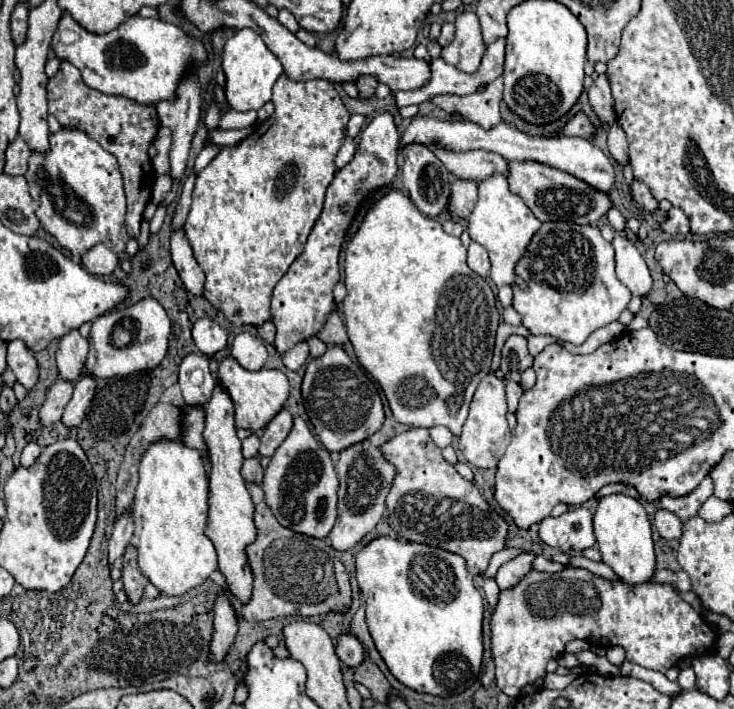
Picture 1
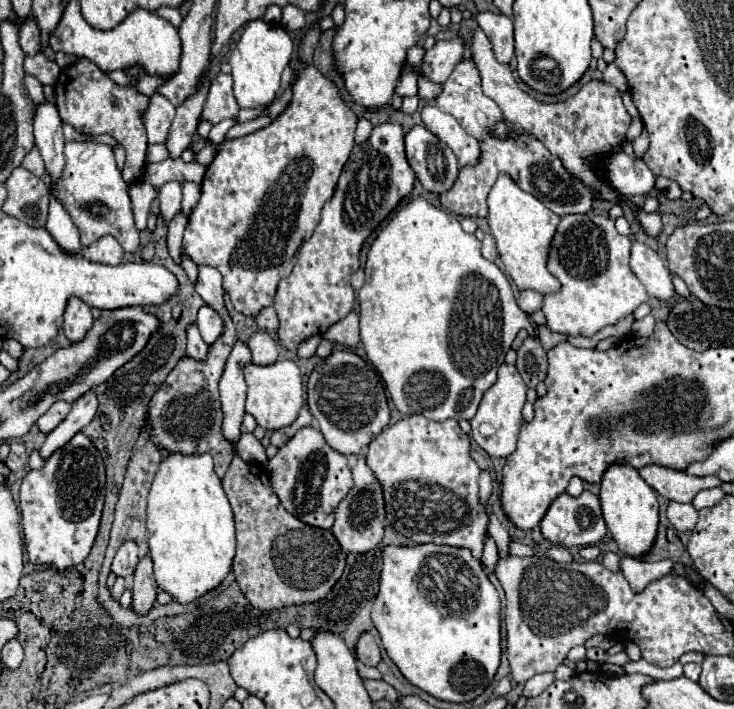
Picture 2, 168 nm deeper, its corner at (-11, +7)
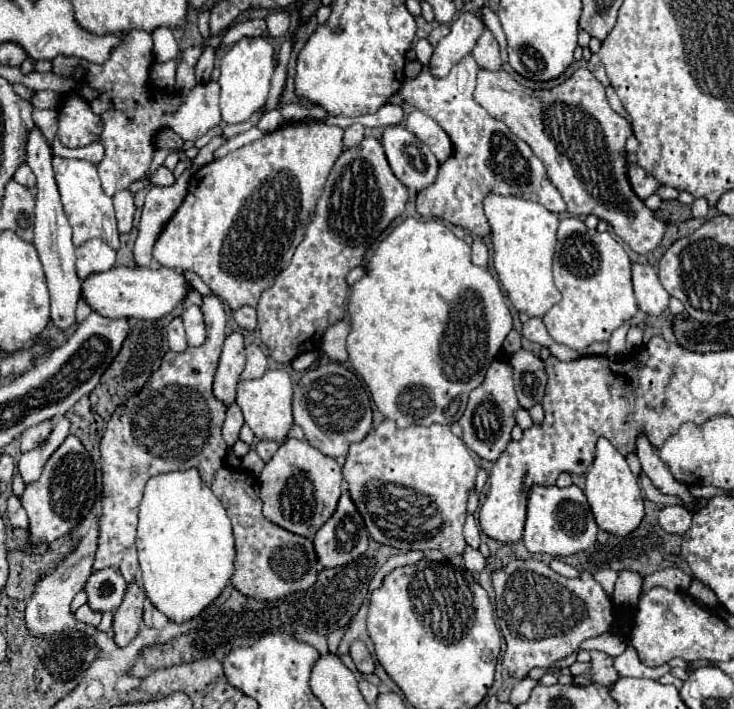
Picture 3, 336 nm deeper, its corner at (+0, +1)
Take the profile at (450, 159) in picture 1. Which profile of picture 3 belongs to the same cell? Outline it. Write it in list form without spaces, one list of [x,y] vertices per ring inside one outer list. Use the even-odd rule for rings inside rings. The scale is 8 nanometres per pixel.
[[[420,110],[410,112],[406,118],[406,128],[412,134],[416,134],[416,138],[420,138],[420,142],[424,142],[440,162],[444,162],[452,154],[452,144],[448,134],[444,134],[438,122],[434,122],[424,112]]]

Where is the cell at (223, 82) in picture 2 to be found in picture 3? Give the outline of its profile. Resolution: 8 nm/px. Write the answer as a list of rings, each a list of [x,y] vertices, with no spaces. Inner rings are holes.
[[[132,30],[124,34],[122,42],[112,50],[110,58],[104,64],[92,64],[76,56],[56,56],[52,60],[52,72],[62,78],[70,78],[74,68],[78,66],[84,70],[84,80],[88,82],[88,86],[98,90],[98,98],[112,102],[112,110],[100,114],[102,132],[98,136],[98,142],[104,146],[104,158],[98,164],[98,174],[108,196],[126,190],[134,180],[142,178],[148,172],[148,166],[156,152],[154,140],[162,128],[170,128],[182,140],[194,142],[196,138],[218,126],[222,120],[218,108],[218,82],[196,84],[186,94],[166,94],[150,84],[152,36],[144,30]]]

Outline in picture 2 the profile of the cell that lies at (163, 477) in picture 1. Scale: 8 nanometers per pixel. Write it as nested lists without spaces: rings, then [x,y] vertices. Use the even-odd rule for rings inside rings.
[[[171,452],[161,460],[147,498],[147,532],[155,580],[181,604],[197,600],[225,580],[235,556],[235,526],[209,454]]]

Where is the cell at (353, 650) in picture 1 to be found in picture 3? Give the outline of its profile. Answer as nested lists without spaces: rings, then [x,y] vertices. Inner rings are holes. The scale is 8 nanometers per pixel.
[[[356,640],[352,642],[350,646],[350,656],[356,664],[356,668],[362,672],[362,674],[372,674],[374,672],[374,660],[366,648],[366,644],[362,640]]]

